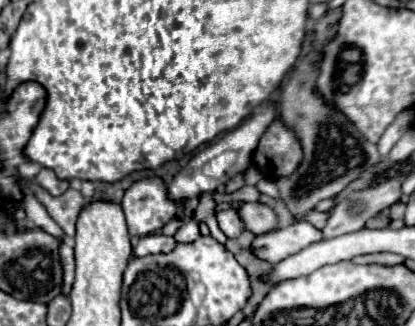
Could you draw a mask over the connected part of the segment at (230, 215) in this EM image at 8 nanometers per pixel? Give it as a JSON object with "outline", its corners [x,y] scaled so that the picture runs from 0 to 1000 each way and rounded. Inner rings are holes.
{"outline":[[[537,644],[523,656],[523,681],[528,681],[528,699],[542,712],[547,730],[571,730],[590,693],[581,687],[581,669],[571,663],[566,644]]]}

